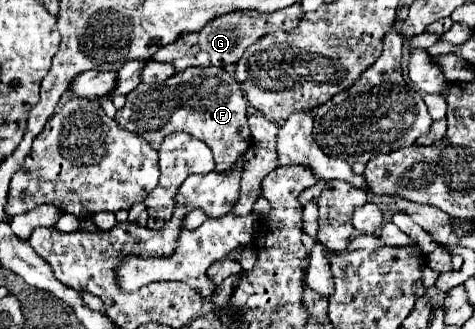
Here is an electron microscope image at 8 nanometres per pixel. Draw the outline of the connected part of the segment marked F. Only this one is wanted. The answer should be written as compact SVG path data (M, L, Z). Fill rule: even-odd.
M188 67L158 85L140 83L126 95L126 105L116 113L116 123L132 133L144 135L158 151L166 133L186 131L202 139L214 153L216 171L234 169L236 161L252 145L246 125L246 99L236 79L220 67Z

